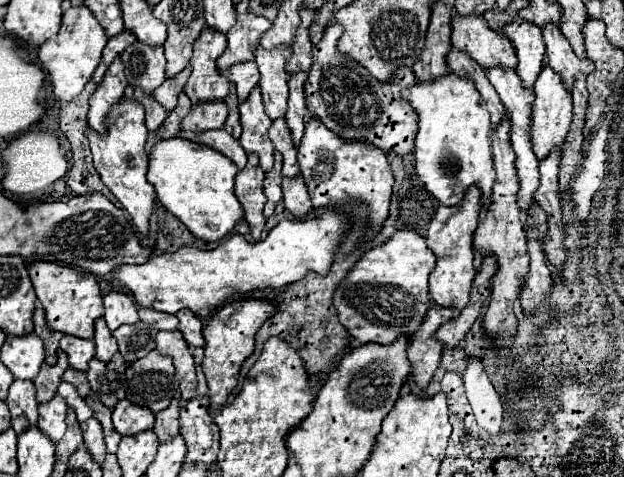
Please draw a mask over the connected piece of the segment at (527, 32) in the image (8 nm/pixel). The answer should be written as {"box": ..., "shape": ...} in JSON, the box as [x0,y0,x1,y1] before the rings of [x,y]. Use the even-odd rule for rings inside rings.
{"box":[503,19,545,89],"shape":[[[515,19],[503,25],[503,33],[515,45],[515,53],[519,57],[517,73],[523,79],[523,87],[531,89],[543,67],[543,57],[545,57],[545,43],[541,29],[537,29],[537,25],[529,25],[527,21]]]}

